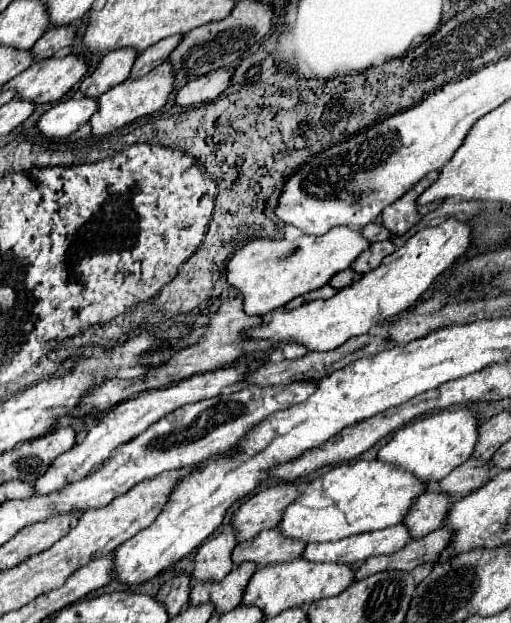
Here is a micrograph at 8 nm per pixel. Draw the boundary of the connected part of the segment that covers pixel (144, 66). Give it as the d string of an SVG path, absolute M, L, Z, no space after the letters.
M175 34L173 38L165 38L161 42L157 42L157 46L149 46L149 50L143 50L139 54L139 58L135 60L133 64L133 70L131 70L131 78L139 78L139 76L145 76L147 72L151 72L153 68L157 68L159 64L163 64L169 54L177 48L177 44L181 42L183 36Z

